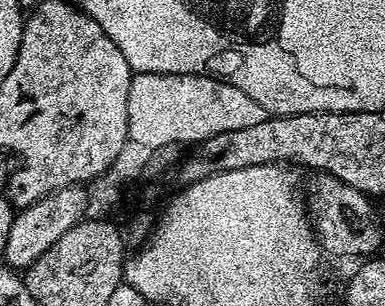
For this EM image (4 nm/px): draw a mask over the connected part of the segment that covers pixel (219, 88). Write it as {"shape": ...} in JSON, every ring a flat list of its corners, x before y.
{"shape":[[136,73,131,81,131,87,128,88,127,99,127,117,128,117,128,135,129,139,138,141,145,146,151,147,154,151,159,151,165,147,180,145,179,143,187,143,186,145,194,145,203,139,211,138,212,135,223,134,224,131,243,130,246,127,255,127,256,124,266,120,269,116,266,109,256,103,251,96,240,91,239,87,221,81,215,77,203,76,196,73]]}

